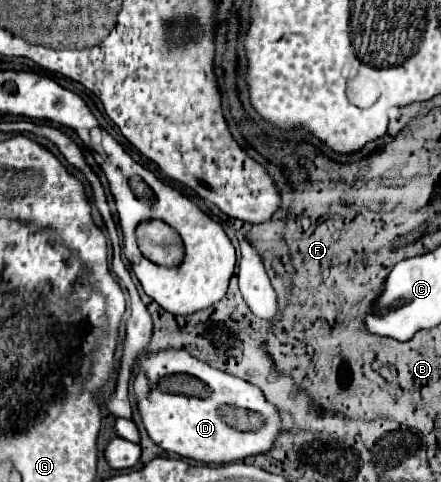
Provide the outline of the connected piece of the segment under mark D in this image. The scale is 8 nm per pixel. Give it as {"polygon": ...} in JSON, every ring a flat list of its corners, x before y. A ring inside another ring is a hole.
{"polygon":[[162,349,144,353,136,361,134,401,150,439,164,451,200,463,232,463,268,451,280,433,278,409,268,403,258,387,222,373,192,357,186,349],[172,375,196,377,208,387,208,397,168,393,166,379]]}

